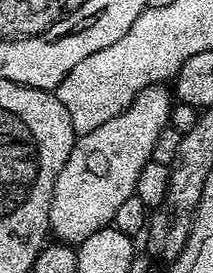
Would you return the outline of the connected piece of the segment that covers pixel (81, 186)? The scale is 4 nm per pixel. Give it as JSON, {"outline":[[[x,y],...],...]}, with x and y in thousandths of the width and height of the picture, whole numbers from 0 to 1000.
{"outline":[[[676,319],[587,407],[512,418],[498,458],[460,458],[460,473],[362,505],[310,604],[291,604],[291,634],[272,634],[272,663],[254,663],[254,722],[235,736],[235,846],[277,886],[371,897],[423,868],[423,853],[460,853],[460,839],[521,821],[535,780],[554,780],[592,722],[634,714],[648,634],[714,593],[723,516],[742,516],[770,469],[793,462],[812,388],[817,363],[793,322],[784,333],[770,319]]]}

